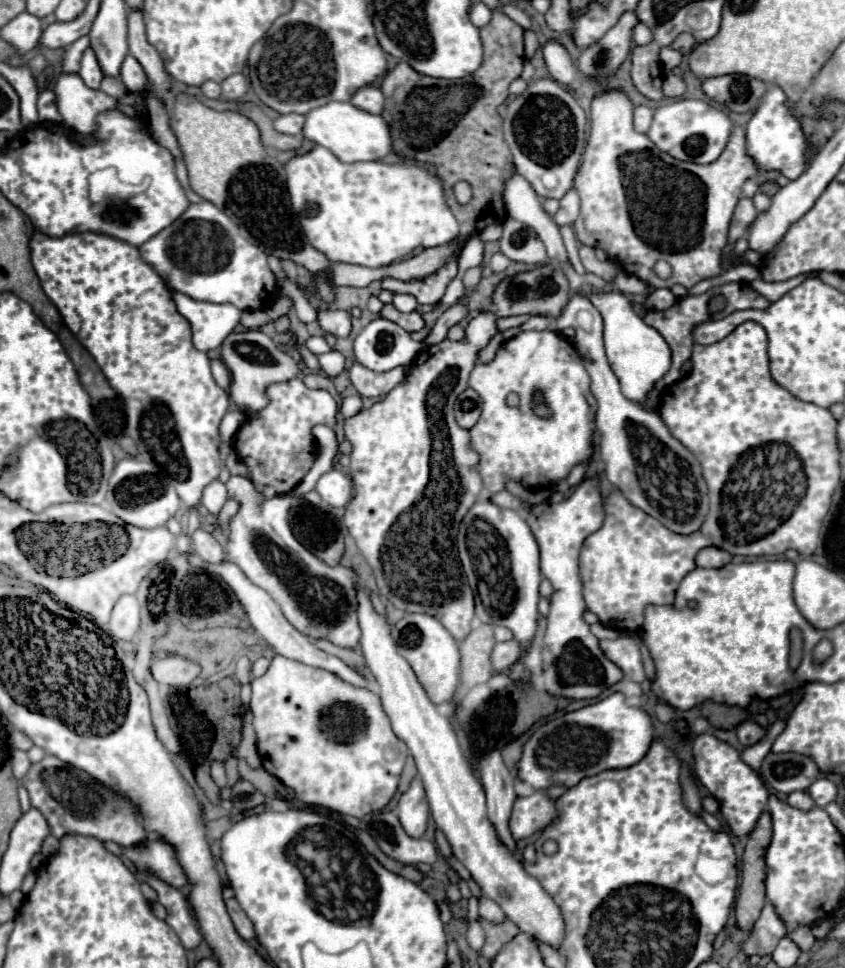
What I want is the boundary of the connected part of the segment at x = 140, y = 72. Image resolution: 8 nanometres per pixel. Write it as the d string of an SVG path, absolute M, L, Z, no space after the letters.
M126 56L124 62L122 62L122 68L120 68L120 78L122 82L126 84L126 88L130 92L144 92L146 84L148 84L148 78L144 74L144 68L140 66L140 62L134 58L134 56Z

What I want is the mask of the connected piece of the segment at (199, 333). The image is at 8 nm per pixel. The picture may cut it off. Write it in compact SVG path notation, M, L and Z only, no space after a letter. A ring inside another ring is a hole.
M174 292L174 302L180 314L192 324L192 340L194 346L202 352L212 348L220 348L224 338L236 328L240 322L240 310L232 304L212 304L192 300L186 294Z

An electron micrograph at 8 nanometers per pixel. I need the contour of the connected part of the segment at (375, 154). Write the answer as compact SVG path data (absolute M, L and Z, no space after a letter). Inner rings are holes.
M328 102L326 106L314 108L304 116L302 136L312 144L328 148L342 162L362 162L362 160L380 160L392 152L388 124L382 116L374 116L358 110L350 102Z

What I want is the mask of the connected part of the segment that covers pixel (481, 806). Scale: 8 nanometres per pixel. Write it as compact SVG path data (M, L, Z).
M358 584L358 620L362 628L362 654L380 686L384 712L392 722L392 730L400 740L406 742L416 760L418 780L426 788L432 816L436 826L446 834L454 856L470 870L474 882L484 888L482 894L496 900L522 932L532 934L546 944L558 946L564 936L560 908L546 894L540 882L524 870L524 864L500 844L496 830L486 816L486 796L482 784L476 780L474 770L458 744L456 732L450 726L450 718L440 714L436 704L430 702L410 664L398 654L386 618L374 612L364 584Z

